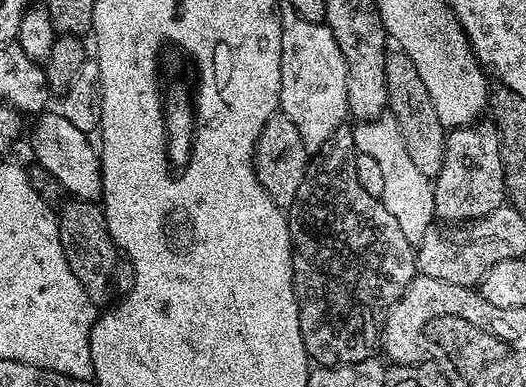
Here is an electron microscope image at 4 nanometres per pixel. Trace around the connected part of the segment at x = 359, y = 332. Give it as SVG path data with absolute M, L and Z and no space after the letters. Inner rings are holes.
M345 125L334 129L330 137L326 140L326 145L322 145L308 160L308 167L304 170L304 180L302 185L298 185L298 197L294 197L291 207L287 208L288 228L290 229L290 241L292 242L292 276L296 286L296 300L298 301L298 321L300 322L300 332L302 341L306 345L306 353L313 364L322 367L337 367L347 363L357 363L373 358L381 350L384 337L384 322L392 312L392 307L406 293L406 289L412 284L413 279L418 274L416 266L416 252L414 244L402 234L398 221L386 209L386 205L380 202L377 196L366 193L362 185L358 185L358 173L356 172L356 146L354 145L354 135L352 127Z

